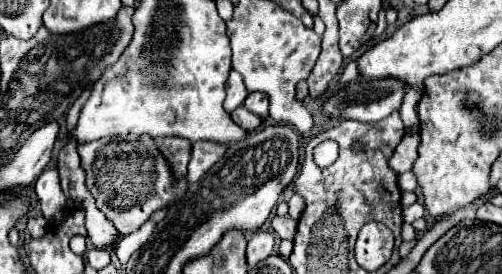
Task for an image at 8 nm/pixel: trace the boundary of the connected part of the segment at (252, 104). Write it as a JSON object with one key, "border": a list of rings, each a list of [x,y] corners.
{"border":[[[251,92],[251,94],[247,96],[247,100],[243,102],[243,106],[245,106],[249,112],[261,116],[263,120],[269,116],[269,112],[267,112],[269,100],[267,100],[267,96],[265,96],[263,92]]]}

